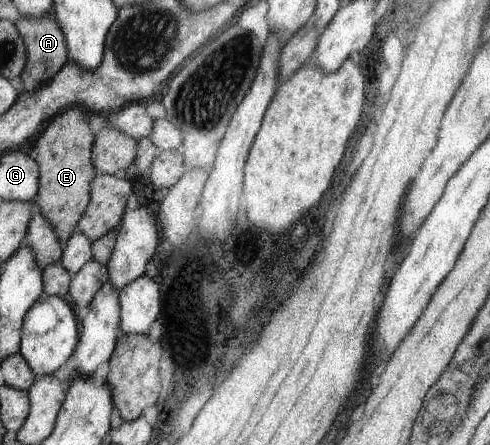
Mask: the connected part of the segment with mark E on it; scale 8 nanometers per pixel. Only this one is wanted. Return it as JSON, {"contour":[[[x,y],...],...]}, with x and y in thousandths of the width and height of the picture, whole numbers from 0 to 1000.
{"contour":[[[145,240],[112,258],[71,319],[71,360],[84,387],[84,411],[71,458],[82,463],[90,488],[102,494],[124,544],[145,530],[145,512],[159,503],[184,458],[184,413],[198,400],[198,380],[186,369],[190,297],[182,265],[165,240]]]}

